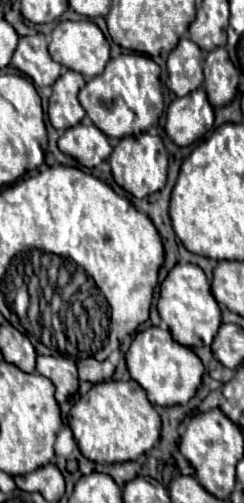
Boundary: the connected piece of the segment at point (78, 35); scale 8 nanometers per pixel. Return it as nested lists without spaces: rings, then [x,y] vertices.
[[[62,20],[62,22],[58,22],[58,26],[52,32],[52,40],[50,40],[48,50],[56,62],[64,64],[70,70],[84,74],[86,78],[94,78],[94,76],[102,74],[106,62],[110,60],[110,44],[104,38],[102,30],[90,20],[80,20],[80,22]]]

